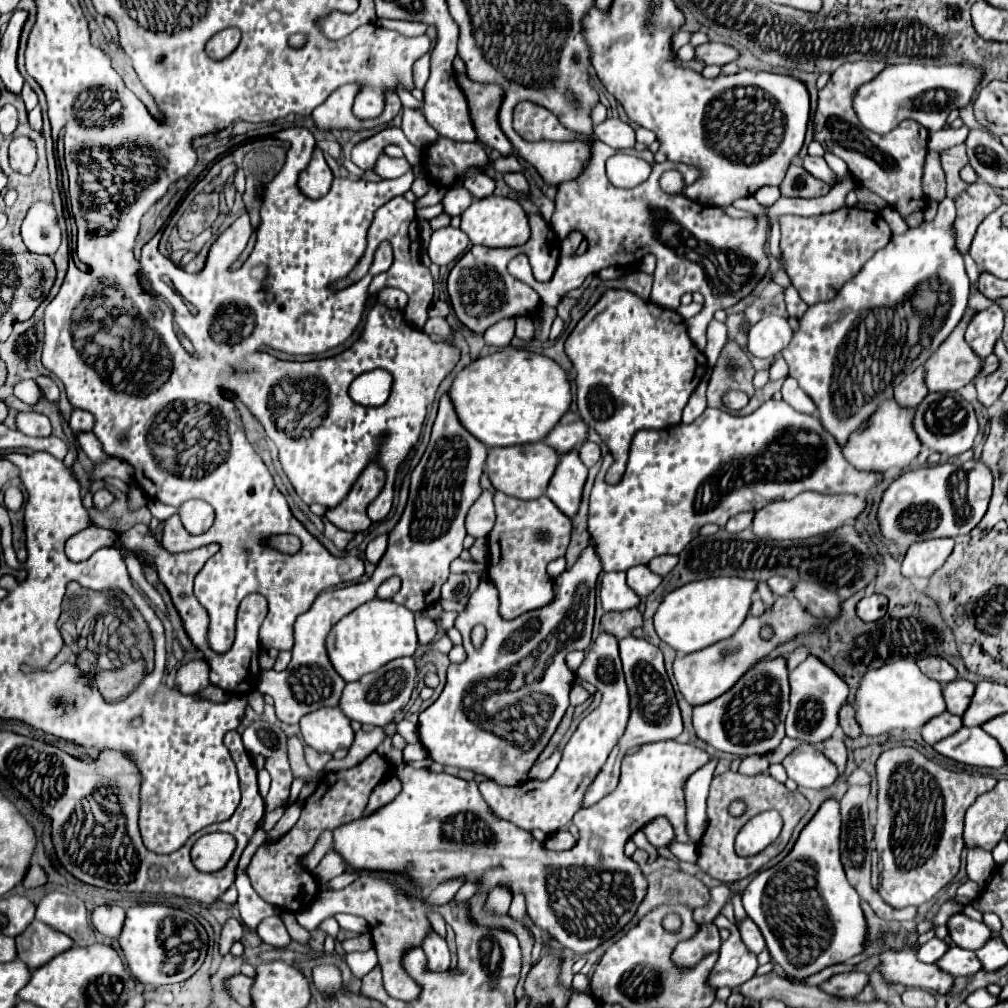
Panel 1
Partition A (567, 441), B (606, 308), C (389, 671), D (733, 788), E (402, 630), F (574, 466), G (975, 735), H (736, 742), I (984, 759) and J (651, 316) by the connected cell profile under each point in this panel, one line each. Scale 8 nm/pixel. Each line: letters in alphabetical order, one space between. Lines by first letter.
A
B J
C
D
E
F
G I
H

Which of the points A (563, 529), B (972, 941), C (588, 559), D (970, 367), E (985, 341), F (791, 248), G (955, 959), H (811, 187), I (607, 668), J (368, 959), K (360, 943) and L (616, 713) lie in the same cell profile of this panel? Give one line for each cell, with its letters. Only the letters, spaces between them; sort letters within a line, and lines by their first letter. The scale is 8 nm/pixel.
A
B
C
D
E
F
G
H
I L
J
K

